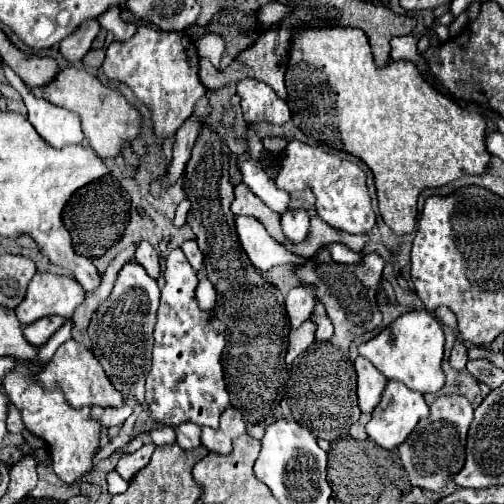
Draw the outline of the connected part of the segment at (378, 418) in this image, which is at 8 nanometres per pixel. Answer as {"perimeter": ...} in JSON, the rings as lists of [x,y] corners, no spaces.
{"perimeter":[[[391,380],[383,392],[381,402],[377,404],[377,408],[371,414],[371,420],[367,422],[367,434],[383,448],[387,450],[395,450],[397,446],[401,446],[407,436],[413,432],[413,428],[417,426],[417,422],[421,418],[429,416],[429,406],[425,404],[423,394],[407,388],[403,382],[395,382]]]}

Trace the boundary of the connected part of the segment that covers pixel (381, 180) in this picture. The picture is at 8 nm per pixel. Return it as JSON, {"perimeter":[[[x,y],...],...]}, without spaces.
{"perimeter":[[[357,28],[297,30],[285,82],[295,126],[329,148],[341,148],[343,152],[361,158],[373,170],[381,218],[395,234],[407,234],[413,230],[421,190],[445,186],[463,174],[477,176],[489,168],[491,154],[485,148],[487,124],[483,116],[467,112],[451,98],[433,90],[407,60],[397,60],[383,70],[377,70],[369,40],[365,32]]]}

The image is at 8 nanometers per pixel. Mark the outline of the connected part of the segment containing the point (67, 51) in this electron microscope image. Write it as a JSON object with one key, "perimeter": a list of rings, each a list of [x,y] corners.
{"perimeter":[[[89,20],[89,22],[81,24],[81,28],[77,28],[77,32],[73,32],[71,36],[67,36],[61,42],[61,54],[69,62],[79,62],[91,48],[91,42],[97,36],[97,32],[99,32],[97,20]]]}

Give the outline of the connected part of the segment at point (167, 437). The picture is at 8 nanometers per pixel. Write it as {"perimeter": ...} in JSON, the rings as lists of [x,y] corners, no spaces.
{"perimeter":[[[163,426],[163,428],[153,428],[153,430],[149,432],[149,436],[151,436],[151,440],[153,440],[153,442],[155,442],[157,446],[175,442],[175,430],[173,430],[171,426]]]}

